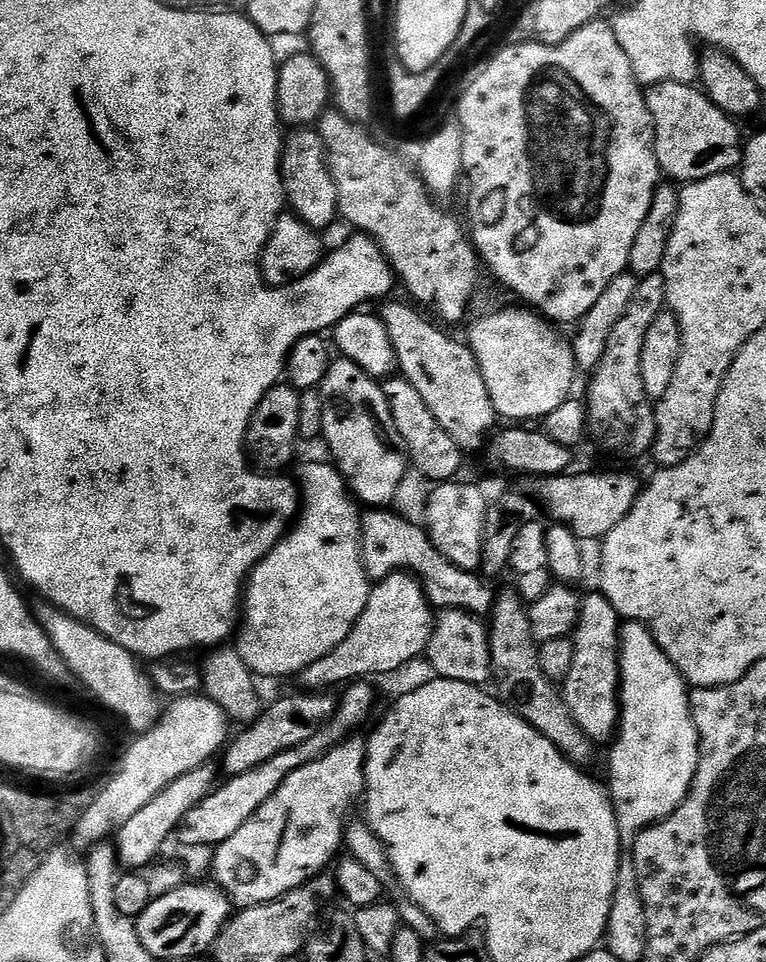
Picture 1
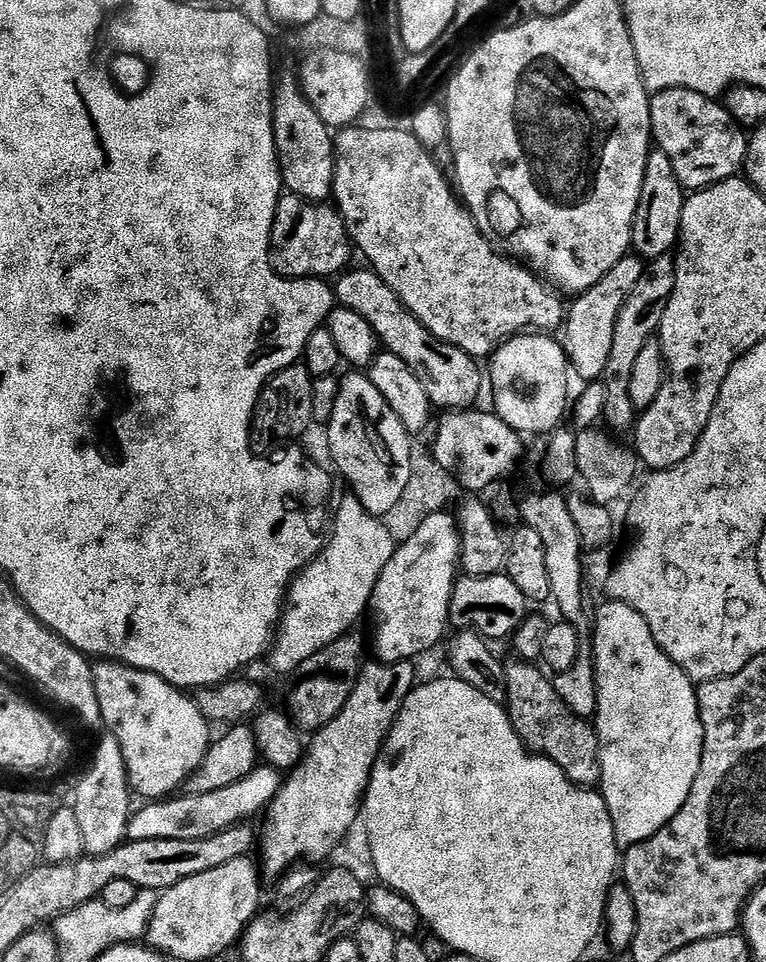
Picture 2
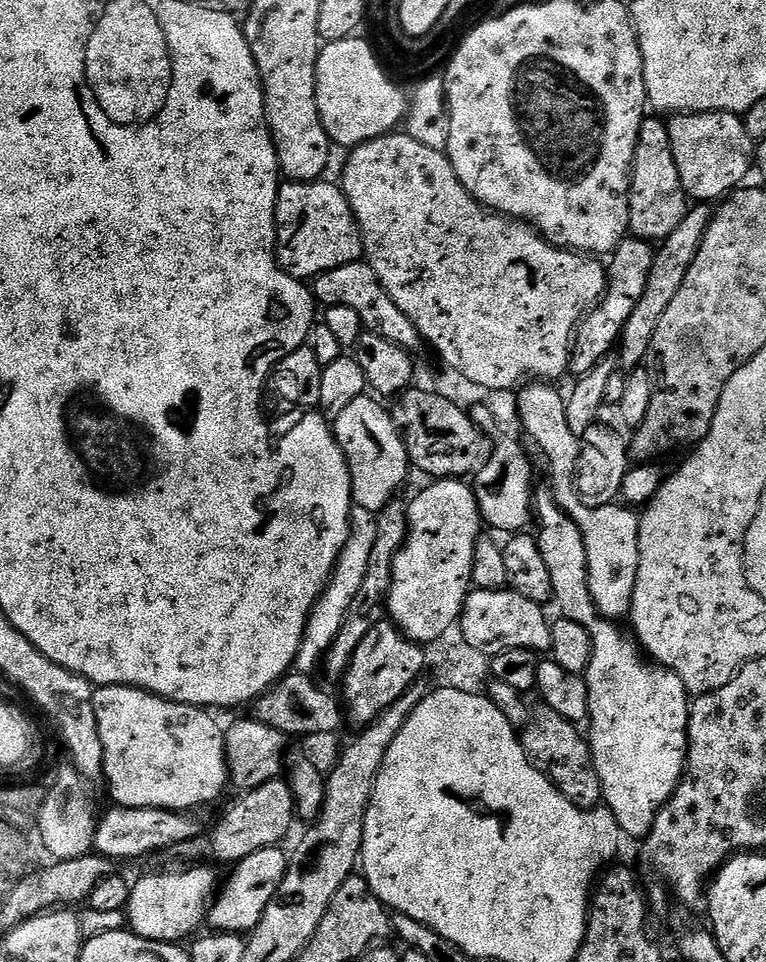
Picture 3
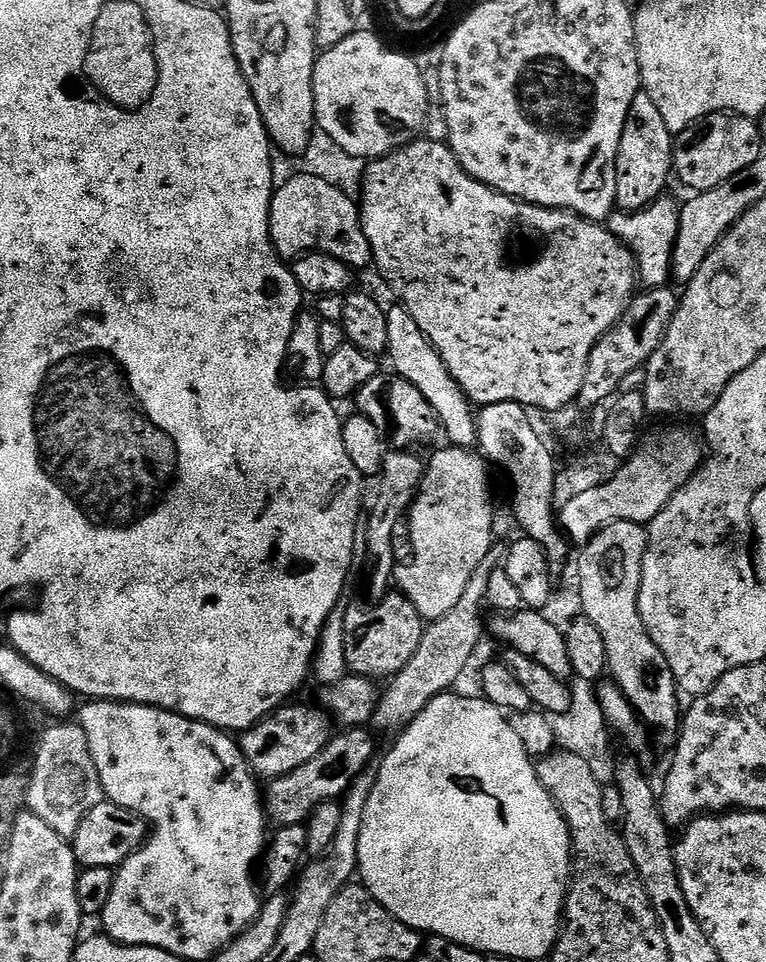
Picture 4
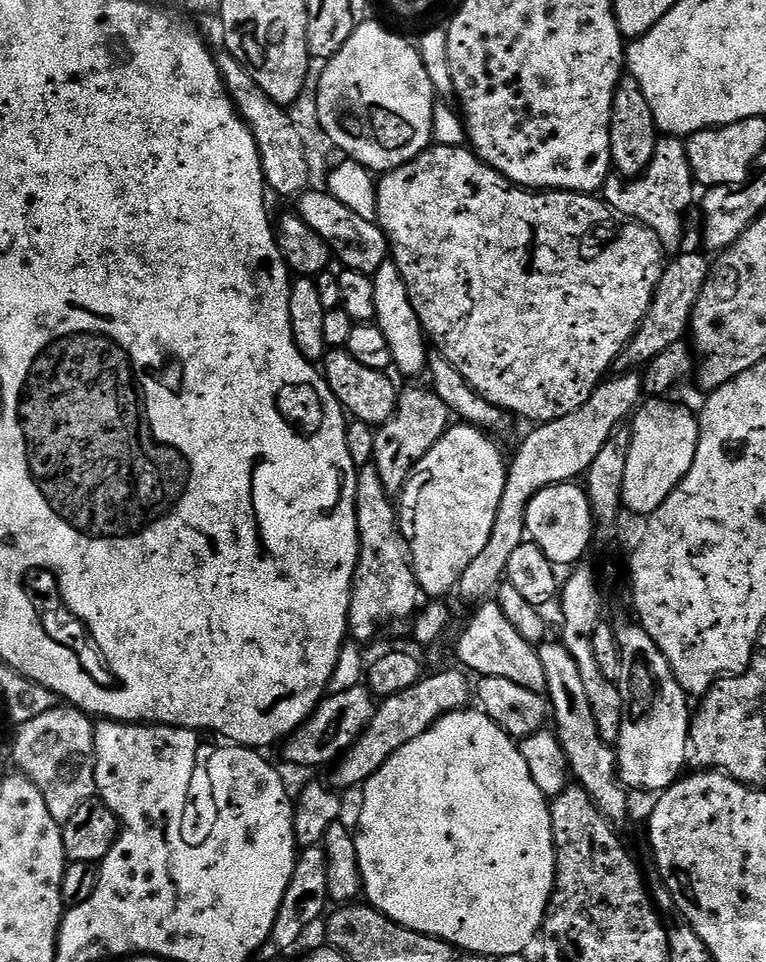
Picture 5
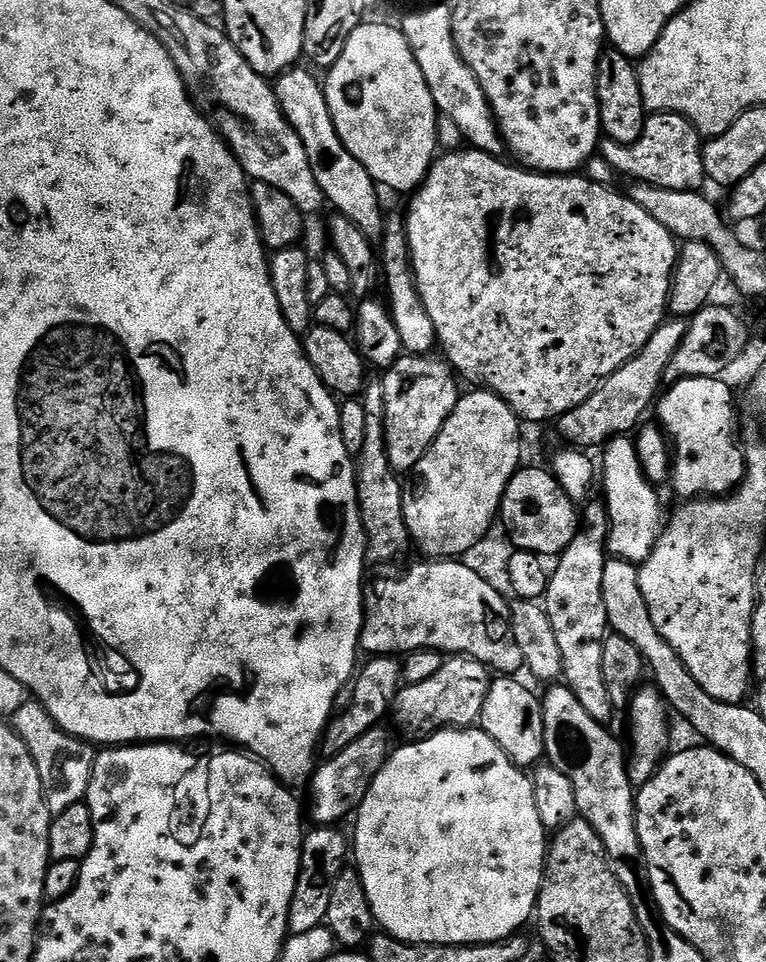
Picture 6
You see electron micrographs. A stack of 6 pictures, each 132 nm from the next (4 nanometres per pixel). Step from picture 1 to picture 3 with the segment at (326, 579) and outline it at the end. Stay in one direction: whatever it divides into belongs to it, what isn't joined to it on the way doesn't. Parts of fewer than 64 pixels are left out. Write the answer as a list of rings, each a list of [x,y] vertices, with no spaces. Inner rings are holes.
[[[353,507],[352,532],[348,535],[348,541],[338,558],[332,577],[328,579],[328,585],[324,587],[324,593],[320,595],[319,602],[312,608],[300,649],[296,655],[294,668],[297,673],[315,673],[315,668],[321,667],[324,655],[330,650],[334,638],[338,638],[338,630],[342,630],[342,622],[350,610],[350,602],[354,602],[354,594],[358,594],[358,589],[362,587],[362,581],[366,578],[366,566],[370,566],[370,553],[374,551],[374,542],[378,538],[376,517],[375,512]]]

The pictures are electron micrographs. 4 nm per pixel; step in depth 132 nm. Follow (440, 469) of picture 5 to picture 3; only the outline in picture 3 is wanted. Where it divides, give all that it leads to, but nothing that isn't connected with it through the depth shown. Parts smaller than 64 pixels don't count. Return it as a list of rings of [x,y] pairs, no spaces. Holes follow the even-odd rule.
[[[440,478],[429,488],[422,489],[411,497],[408,509],[408,536],[400,552],[394,558],[392,589],[388,595],[387,615],[393,624],[421,646],[427,646],[451,628],[457,627],[464,600],[473,587],[472,567],[477,540],[481,539],[482,521],[480,507],[471,483],[460,478]]]

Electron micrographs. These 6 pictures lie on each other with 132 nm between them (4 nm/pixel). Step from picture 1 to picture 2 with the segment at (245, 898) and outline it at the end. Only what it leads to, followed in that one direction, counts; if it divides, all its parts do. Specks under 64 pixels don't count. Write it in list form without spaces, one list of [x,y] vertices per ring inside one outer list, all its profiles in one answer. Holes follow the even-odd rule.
[[[410,660],[397,664],[368,662],[361,667],[360,679],[356,681],[350,698],[346,698],[346,706],[342,706],[338,718],[334,718],[334,722],[330,722],[311,737],[304,757],[291,769],[289,776],[292,777],[289,780],[287,777],[281,783],[278,794],[266,809],[266,815],[263,817],[264,829],[261,827],[258,832],[258,852],[260,850],[264,855],[262,872],[265,877],[279,878],[301,862],[324,859],[327,861],[333,855],[335,848],[346,838],[346,832],[354,820],[362,815],[364,793],[368,791],[368,784],[372,781],[376,759],[380,756],[382,746],[406,698],[417,683],[416,666]]]

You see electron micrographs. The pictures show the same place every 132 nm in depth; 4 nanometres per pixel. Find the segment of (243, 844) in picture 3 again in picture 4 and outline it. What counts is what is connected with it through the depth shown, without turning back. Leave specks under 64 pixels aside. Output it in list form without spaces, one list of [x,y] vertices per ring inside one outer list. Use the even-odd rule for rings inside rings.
[[[367,727],[349,728],[333,735],[332,740],[306,766],[290,770],[290,774],[267,781],[262,792],[264,815],[276,828],[304,824],[320,804],[339,801],[349,786],[373,763],[376,740]]]

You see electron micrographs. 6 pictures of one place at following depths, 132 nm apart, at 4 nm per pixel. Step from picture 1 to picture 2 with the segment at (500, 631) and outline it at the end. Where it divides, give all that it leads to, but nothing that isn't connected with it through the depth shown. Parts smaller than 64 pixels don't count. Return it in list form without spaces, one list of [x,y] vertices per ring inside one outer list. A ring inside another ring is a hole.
[[[535,663],[504,664],[504,700],[514,730],[525,748],[544,756],[581,786],[600,783],[600,759],[596,729],[585,717],[576,716],[564,705],[555,683]]]

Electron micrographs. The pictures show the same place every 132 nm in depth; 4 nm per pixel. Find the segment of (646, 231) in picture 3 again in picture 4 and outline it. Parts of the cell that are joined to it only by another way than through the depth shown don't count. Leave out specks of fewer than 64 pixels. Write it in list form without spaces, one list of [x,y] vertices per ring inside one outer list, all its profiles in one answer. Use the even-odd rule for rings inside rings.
[[[640,91],[630,106],[628,121],[616,159],[616,208],[621,212],[637,212],[661,199],[674,176],[672,146],[674,134],[666,126],[666,118],[654,106],[654,98]]]

